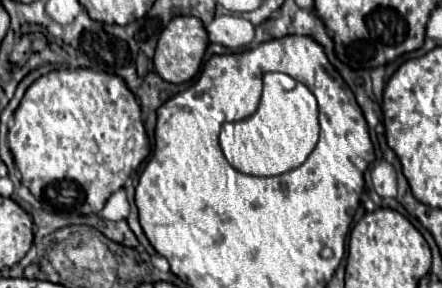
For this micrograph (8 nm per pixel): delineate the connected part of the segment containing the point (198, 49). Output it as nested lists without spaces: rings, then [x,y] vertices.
[[[176,16],[174,20],[170,20],[170,24],[162,30],[158,38],[158,46],[154,54],[154,70],[166,82],[172,82],[172,84],[188,82],[198,74],[206,46],[208,46],[208,36],[206,36],[206,28],[202,20],[194,16]]]

